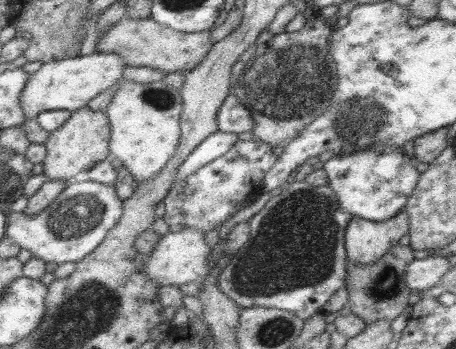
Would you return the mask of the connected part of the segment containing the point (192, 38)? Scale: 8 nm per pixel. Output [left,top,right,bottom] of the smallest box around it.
[94,16,212,73]

